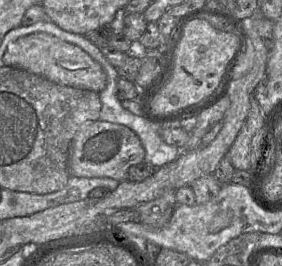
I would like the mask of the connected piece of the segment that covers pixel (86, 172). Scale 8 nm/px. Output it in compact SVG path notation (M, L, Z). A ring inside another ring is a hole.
M96 120L84 124L72 139L69 171L76 177L109 177L117 181L127 179L130 166L144 161L145 150L139 137L128 127Z

